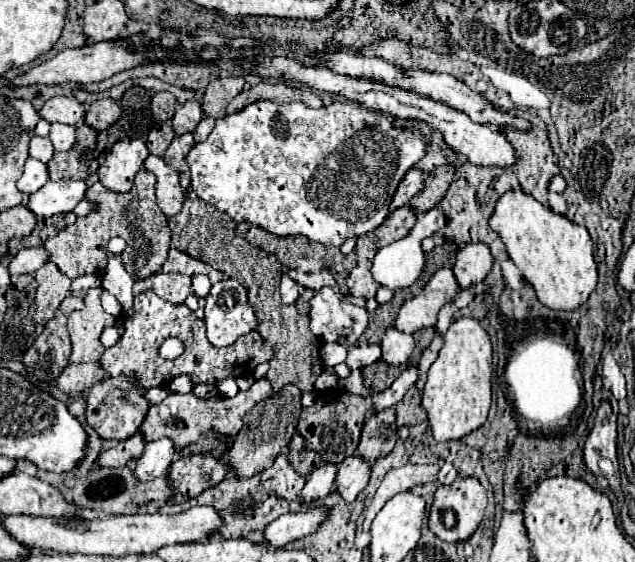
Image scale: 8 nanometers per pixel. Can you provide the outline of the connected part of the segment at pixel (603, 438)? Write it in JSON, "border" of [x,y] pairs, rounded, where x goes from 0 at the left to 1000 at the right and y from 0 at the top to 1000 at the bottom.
{"border":[[[946,715],[937,744],[937,758],[931,772],[924,776],[918,815],[924,833],[943,847],[946,836],[940,829],[943,815],[959,815],[965,826],[972,826],[972,738],[965,737],[959,715]]]}

